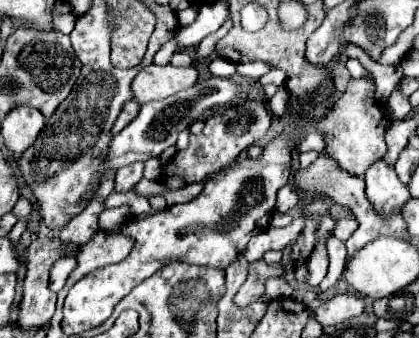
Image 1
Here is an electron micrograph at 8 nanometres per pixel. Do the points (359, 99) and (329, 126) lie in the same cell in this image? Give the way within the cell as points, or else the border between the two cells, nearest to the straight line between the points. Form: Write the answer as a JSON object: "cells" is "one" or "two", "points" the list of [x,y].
{"cells":"one","points":[[344,114]]}

